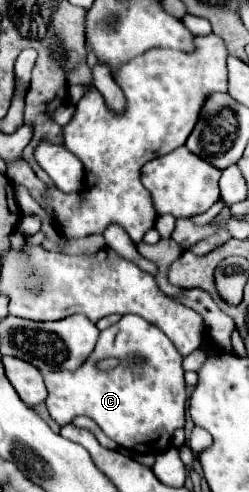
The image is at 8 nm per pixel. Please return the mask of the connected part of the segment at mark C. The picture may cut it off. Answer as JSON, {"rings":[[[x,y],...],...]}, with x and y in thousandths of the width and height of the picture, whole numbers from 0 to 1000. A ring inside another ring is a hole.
{"rings":[[[498,640],[466,661],[418,669],[369,722],[305,754],[217,754],[177,762],[193,791],[185,827],[233,864],[281,860],[313,843],[378,852],[402,872],[482,909],[627,925],[683,909],[699,872],[739,868],[747,778],[731,726],[691,693],[554,640]],[[570,726],[578,738],[490,738],[458,750],[394,750],[410,730]]]}

